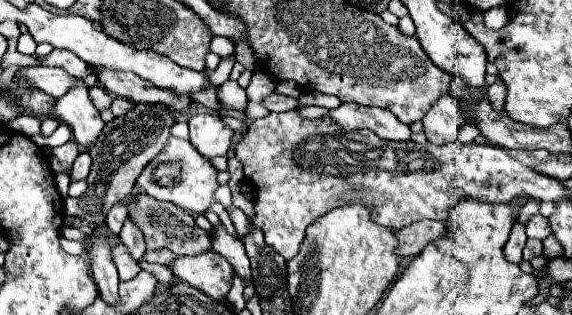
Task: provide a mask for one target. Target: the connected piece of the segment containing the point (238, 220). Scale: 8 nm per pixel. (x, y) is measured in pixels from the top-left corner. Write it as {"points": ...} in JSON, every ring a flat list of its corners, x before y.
{"points":[[233,209,229,215,231,215,231,221,233,221,233,225,235,225,237,237,239,237,239,239,247,237,247,235,249,235,249,219,245,217,245,213,239,211,239,209]]}

